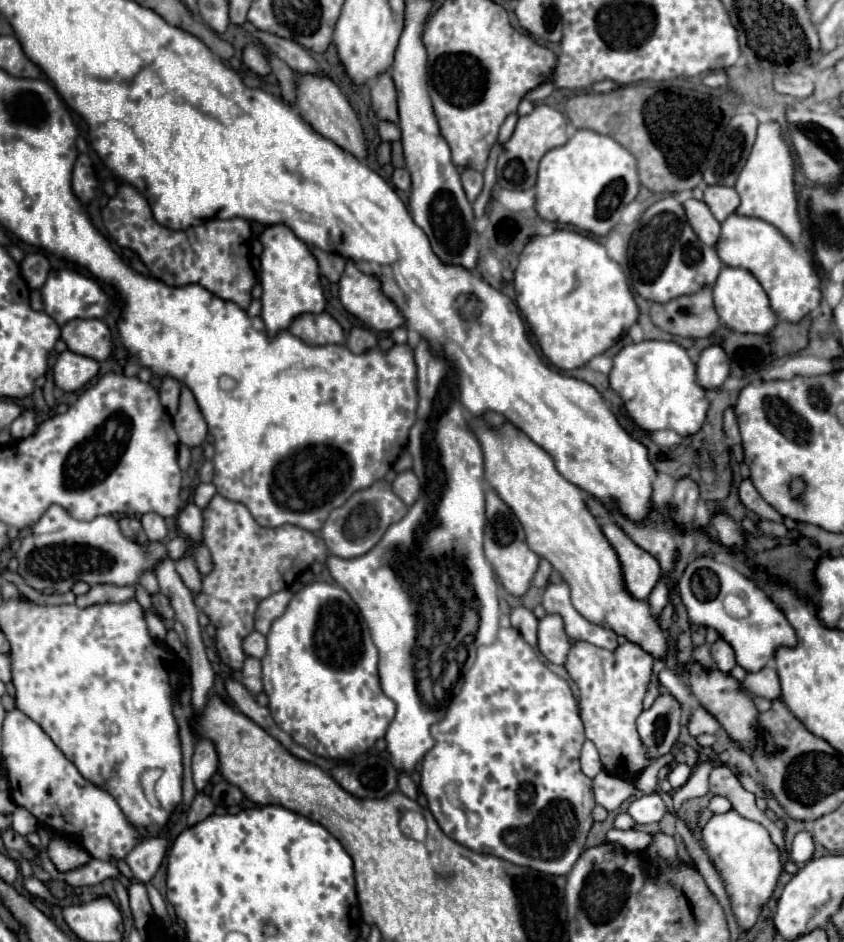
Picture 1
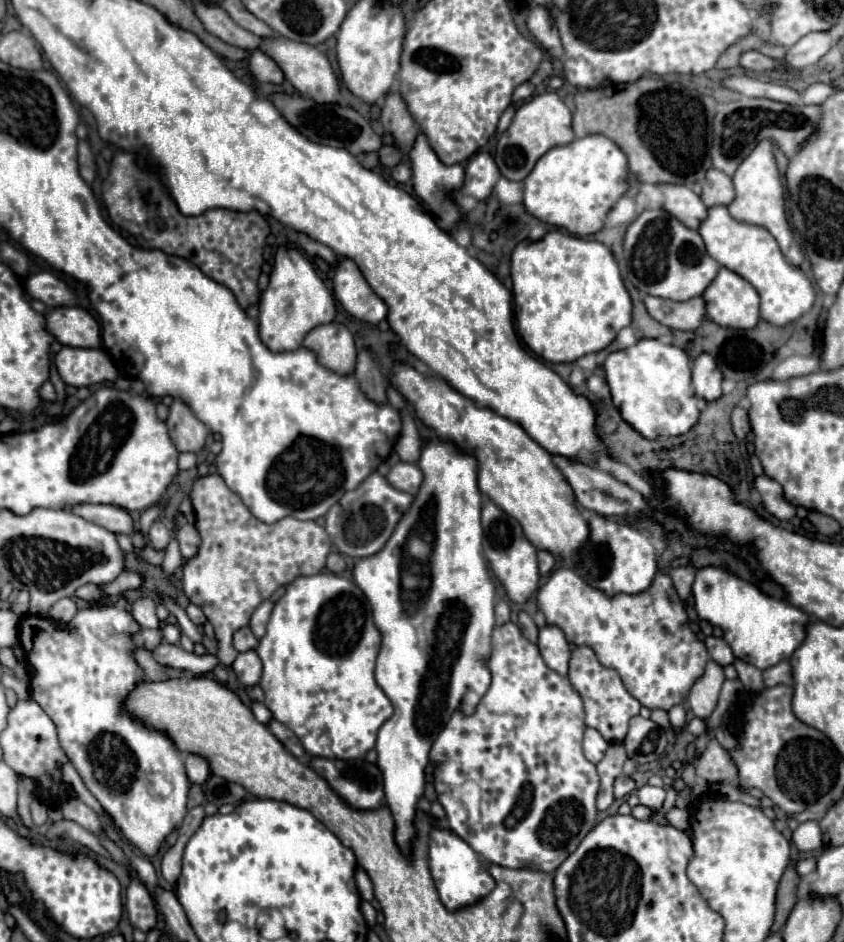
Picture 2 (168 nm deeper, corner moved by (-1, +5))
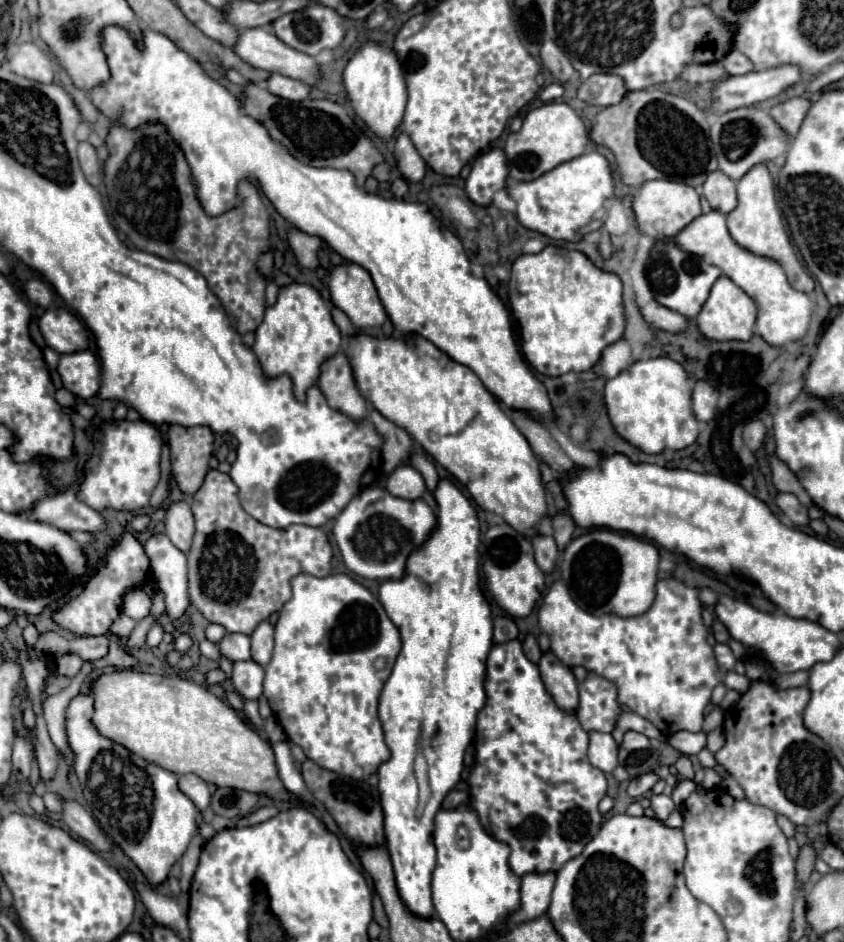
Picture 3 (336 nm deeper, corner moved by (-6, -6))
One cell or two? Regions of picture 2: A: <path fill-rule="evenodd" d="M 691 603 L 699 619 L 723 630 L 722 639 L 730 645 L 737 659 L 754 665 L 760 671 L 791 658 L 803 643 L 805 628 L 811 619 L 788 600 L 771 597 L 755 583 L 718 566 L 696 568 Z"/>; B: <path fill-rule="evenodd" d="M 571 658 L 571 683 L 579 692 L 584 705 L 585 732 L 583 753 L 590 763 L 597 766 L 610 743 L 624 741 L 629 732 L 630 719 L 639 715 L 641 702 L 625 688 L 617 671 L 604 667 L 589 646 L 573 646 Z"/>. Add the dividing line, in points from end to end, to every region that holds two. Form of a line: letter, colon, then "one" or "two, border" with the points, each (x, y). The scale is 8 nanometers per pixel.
A: one
B: two, border (586, 728), (594, 728), (609, 743)

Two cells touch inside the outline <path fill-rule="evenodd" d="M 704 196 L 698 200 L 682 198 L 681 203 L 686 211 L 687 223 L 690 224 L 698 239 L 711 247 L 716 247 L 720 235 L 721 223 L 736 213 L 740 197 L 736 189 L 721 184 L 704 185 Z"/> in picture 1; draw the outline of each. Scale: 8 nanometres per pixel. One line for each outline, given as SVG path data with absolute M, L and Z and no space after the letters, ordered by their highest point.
M714 184L704 185L702 189L704 196L701 195L701 198L707 208L710 208L715 220L722 223L728 216L736 213L740 205L740 197L734 187Z
M702 198L698 200L681 200L684 211L686 211L687 223L690 224L698 239L711 247L716 247L716 241L720 235L721 222L714 219L710 208L704 203Z

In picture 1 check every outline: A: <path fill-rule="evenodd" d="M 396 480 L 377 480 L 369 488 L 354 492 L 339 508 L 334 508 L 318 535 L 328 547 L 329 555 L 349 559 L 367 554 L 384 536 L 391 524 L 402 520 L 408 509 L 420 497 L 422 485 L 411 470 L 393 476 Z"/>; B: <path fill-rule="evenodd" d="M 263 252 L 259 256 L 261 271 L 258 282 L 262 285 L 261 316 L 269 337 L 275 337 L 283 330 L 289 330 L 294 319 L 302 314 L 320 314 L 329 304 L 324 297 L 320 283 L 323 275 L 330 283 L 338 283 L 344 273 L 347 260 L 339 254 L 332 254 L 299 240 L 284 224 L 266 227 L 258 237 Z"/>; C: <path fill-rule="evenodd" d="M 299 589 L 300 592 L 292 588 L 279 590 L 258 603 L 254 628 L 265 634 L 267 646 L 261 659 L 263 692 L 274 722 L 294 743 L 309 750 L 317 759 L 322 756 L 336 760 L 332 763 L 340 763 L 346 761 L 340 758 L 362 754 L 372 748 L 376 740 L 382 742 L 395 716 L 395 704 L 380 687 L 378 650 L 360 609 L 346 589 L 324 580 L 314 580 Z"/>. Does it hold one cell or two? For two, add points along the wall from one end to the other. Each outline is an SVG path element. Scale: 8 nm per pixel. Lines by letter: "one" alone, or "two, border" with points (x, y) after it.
A: two, border (390, 480), (391, 489), (409, 506)
B: two, border (309, 245), (309, 251), (316, 260), (321, 274)
C: two, border (294, 590), (285, 609), (270, 625), (265, 635)

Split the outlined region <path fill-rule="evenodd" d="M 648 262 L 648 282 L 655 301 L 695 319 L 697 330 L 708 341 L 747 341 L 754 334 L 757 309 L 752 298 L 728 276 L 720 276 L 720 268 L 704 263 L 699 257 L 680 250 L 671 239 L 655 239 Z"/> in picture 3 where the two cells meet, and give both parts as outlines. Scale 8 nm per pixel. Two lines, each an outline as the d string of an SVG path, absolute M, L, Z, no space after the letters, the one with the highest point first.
M667 238L655 239L649 254L647 276L655 301L687 319L695 319L708 300L712 286L722 274L720 268L704 263L704 260L688 254L688 251L680 250L680 247Z
M720 276L712 286L706 303L695 316L697 330L705 336L708 341L747 341L754 334L757 309L752 298L741 290L728 276Z

